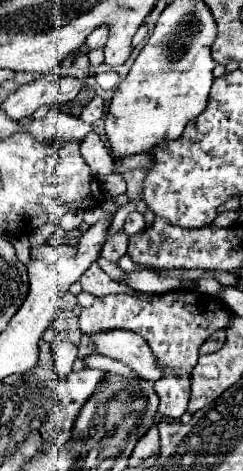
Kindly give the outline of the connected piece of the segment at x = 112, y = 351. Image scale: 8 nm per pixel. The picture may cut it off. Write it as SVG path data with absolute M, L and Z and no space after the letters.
M108 329L92 335L92 343L96 353L128 365L138 377L150 383L160 379L160 369L152 357L152 351L138 333L126 329Z

